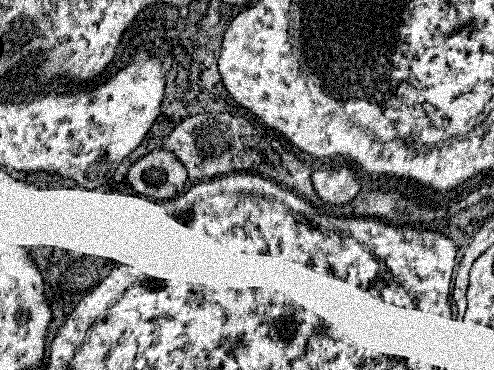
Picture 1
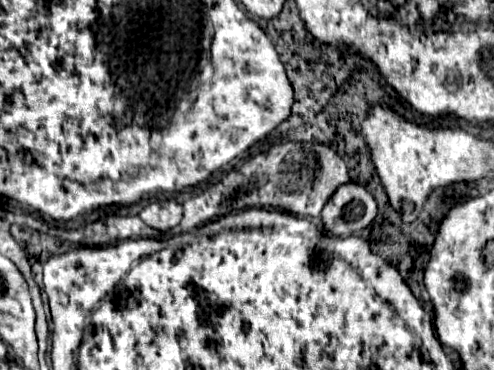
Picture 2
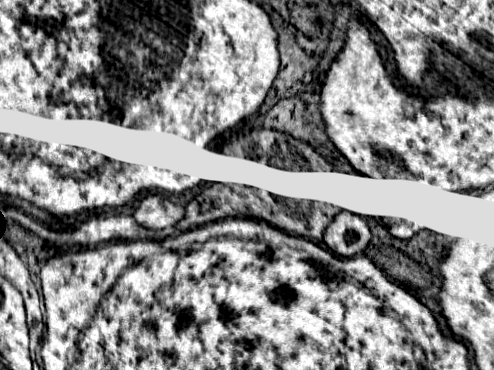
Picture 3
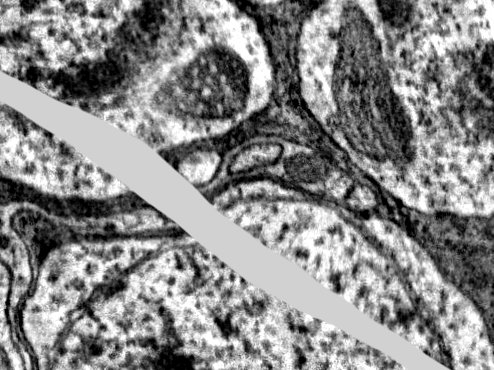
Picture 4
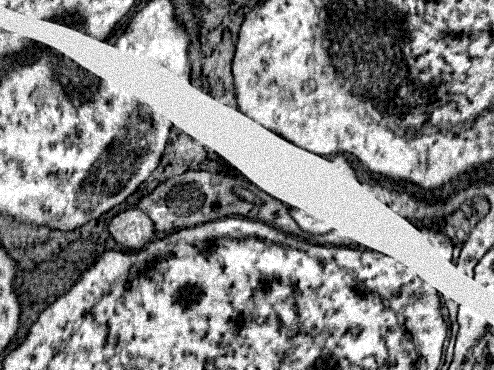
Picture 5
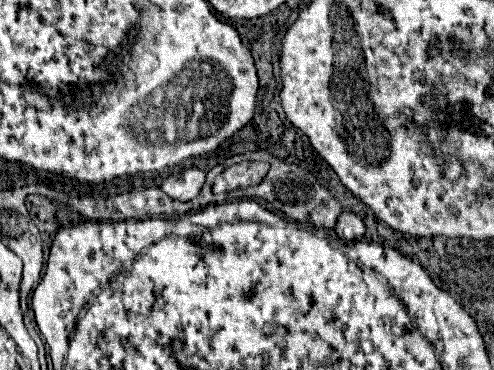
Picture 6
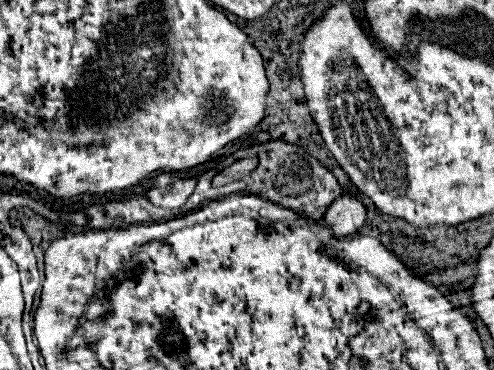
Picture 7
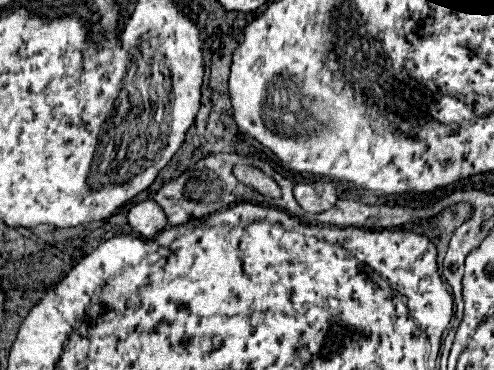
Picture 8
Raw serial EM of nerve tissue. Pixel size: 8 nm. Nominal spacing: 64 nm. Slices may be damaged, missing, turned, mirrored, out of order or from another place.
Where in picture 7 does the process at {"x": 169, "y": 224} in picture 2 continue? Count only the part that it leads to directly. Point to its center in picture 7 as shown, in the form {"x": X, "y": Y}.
{"x": 170, "y": 192}

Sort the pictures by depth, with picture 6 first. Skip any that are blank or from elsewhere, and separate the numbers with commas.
6, 4, 8, 7, 5, 3, 1, 2

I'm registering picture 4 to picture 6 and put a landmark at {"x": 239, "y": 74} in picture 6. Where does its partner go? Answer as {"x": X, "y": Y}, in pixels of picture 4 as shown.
{"x": 251, "y": 60}

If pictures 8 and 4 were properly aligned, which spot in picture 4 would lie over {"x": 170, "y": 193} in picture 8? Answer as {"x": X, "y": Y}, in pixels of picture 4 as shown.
{"x": 340, "y": 173}

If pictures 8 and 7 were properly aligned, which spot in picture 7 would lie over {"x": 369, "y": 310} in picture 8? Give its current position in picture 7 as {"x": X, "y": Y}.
{"x": 131, "y": 316}

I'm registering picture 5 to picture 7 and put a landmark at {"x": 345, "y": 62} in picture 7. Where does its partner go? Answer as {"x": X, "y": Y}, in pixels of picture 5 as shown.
{"x": 156, "y": 41}

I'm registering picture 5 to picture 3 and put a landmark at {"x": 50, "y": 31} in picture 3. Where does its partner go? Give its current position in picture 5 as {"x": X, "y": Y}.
{"x": 454, "y": 42}

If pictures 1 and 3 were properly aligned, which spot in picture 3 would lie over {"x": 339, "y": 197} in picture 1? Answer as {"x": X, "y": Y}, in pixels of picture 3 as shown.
{"x": 150, "y": 226}

